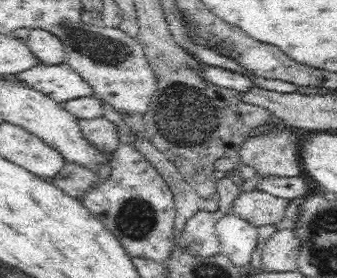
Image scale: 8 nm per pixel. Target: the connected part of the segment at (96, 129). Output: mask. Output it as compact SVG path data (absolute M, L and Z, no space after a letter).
M104 116L77 119L83 137L99 151L111 153L119 142L119 130Z

